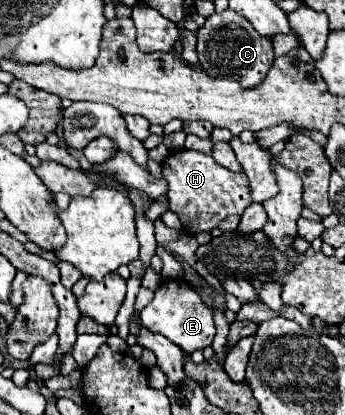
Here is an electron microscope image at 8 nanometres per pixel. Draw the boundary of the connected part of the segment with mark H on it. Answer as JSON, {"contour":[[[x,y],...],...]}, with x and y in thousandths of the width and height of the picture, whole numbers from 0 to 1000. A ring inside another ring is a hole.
{"contour":[[[501,361],[501,371],[478,381],[467,419],[490,443],[490,506],[519,520],[530,554],[548,569],[612,559],[617,549],[646,559],[687,554],[710,501],[733,487],[716,424],[704,414],[670,414],[635,400],[606,371],[588,366]]]}

